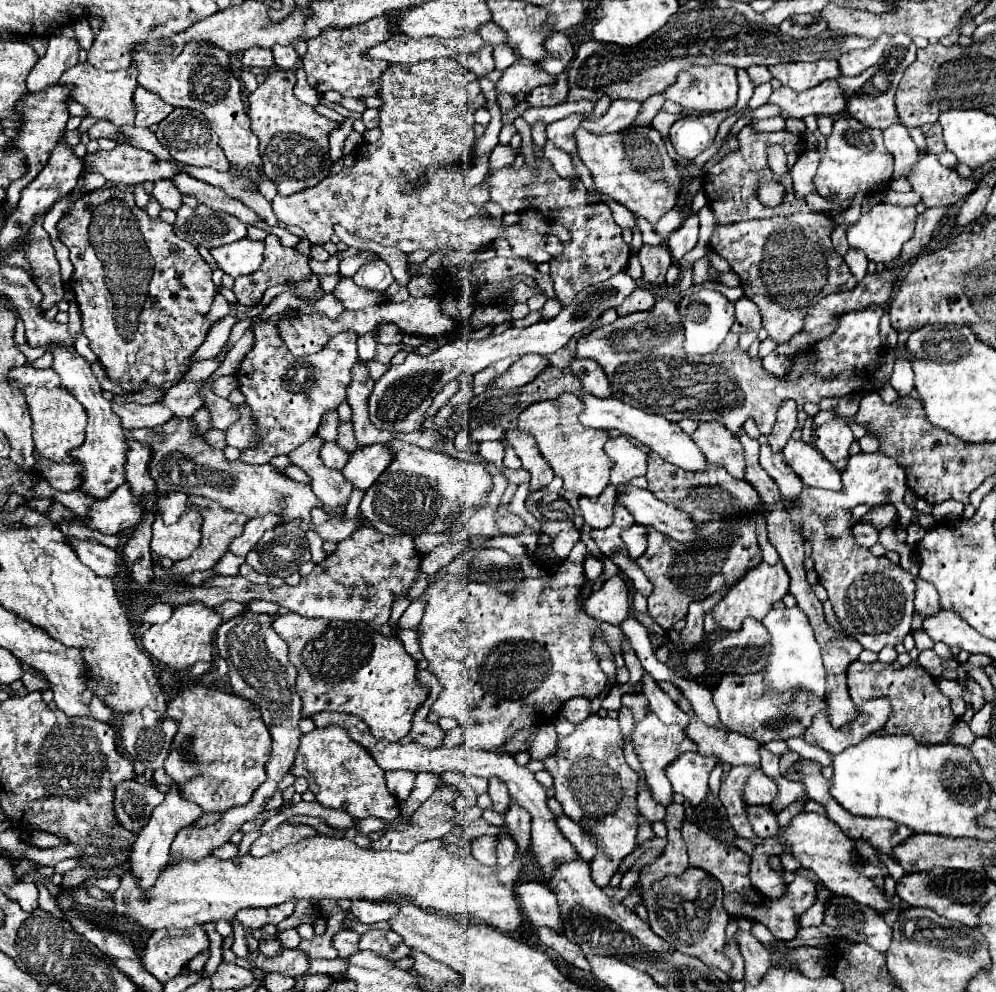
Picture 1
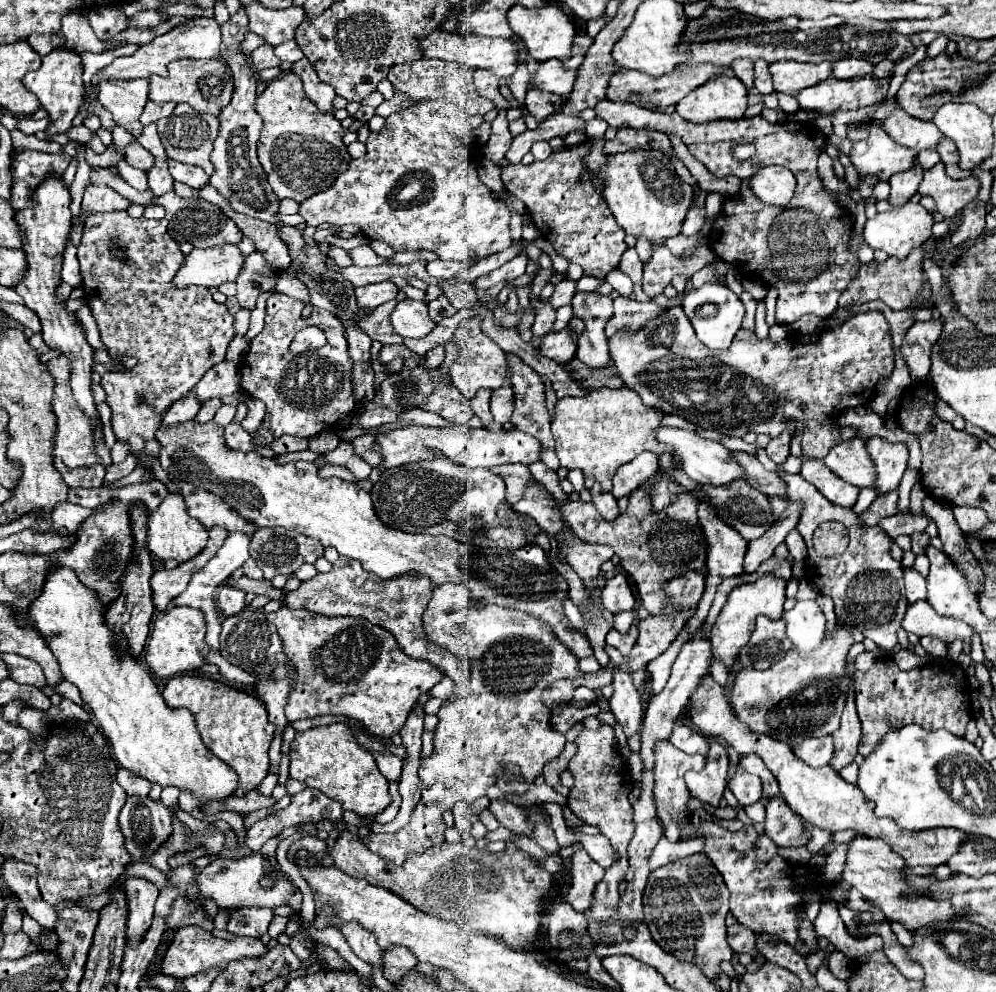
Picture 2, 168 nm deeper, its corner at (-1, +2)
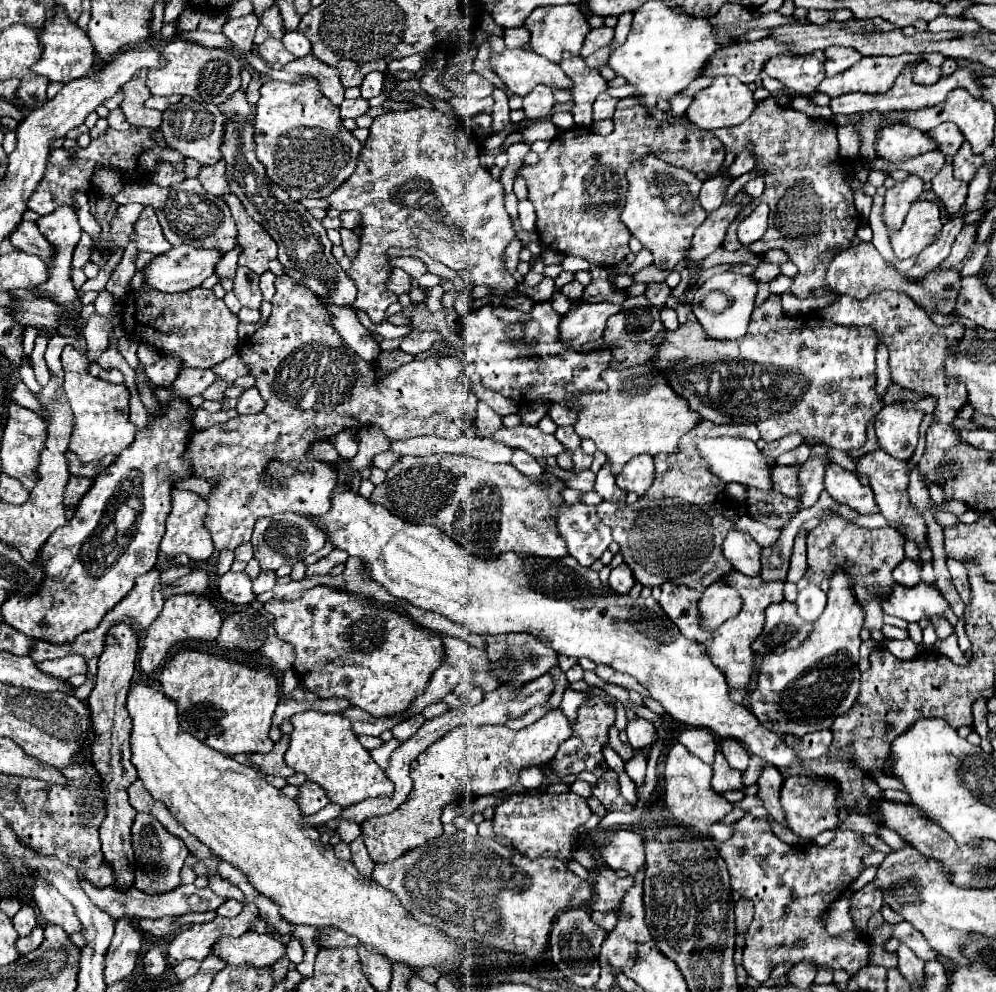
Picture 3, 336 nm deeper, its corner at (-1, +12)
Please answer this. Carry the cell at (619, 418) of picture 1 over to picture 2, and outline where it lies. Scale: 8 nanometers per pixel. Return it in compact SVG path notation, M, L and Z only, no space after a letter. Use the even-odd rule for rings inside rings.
M661 427L661 431L657 431L657 439L661 443L673 445L673 453L679 455L683 459L683 471L695 479L701 485L729 485L735 479L743 479L745 471L743 467L735 461L733 451L725 449L719 441L711 441L711 439L703 439L701 435L697 435L695 431L683 431L683 429L673 429L673 427Z

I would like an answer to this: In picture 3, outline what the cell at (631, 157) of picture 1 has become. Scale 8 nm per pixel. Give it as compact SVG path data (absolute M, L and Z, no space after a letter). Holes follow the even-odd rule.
M645 155L641 161L633 161L627 169L627 199L621 221L643 247L651 249L659 269L671 269L685 259L685 249L691 245L695 229L705 221L707 213L697 201L699 189L701 181L695 173L673 167L659 157Z

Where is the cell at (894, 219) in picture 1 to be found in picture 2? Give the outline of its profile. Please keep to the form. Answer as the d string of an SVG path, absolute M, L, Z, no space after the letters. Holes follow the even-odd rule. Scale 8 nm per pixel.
M909 201L905 207L899 207L897 211L889 209L887 213L879 213L873 219L867 219L865 223L865 241L871 249L883 249L887 255L893 255L897 259L905 259L911 249L919 247L933 235L933 215L919 203Z

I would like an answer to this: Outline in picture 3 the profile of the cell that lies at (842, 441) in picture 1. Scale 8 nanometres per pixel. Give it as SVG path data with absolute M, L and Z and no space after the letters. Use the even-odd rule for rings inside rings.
M875 449L869 451L861 457L855 457L855 473L863 475L869 479L869 485L875 493L875 501L879 505L879 511L885 515L885 519L889 521L891 527L895 527L899 533L903 533L907 539L917 541L917 545L925 545L925 521L921 515L913 513L913 509L909 507L909 497L907 497L907 485L909 485L909 475L905 471L905 461L895 461L893 457L889 457L885 451Z

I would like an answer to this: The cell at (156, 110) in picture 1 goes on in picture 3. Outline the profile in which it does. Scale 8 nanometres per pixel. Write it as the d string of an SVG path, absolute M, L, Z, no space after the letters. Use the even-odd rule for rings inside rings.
M172 95L170 97L151 96L145 102L145 106L149 109L155 109L163 112L165 111L165 109L168 109L171 105L178 103L181 98L181 95Z

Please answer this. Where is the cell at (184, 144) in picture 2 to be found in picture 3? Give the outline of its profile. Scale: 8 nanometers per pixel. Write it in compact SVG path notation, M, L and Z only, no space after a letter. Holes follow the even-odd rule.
M183 97L179 103L163 111L161 131L165 135L167 145L179 151L183 157L193 157L201 165L213 165L221 159L219 145L223 137L223 123L225 117L219 113L219 109L213 103L197 103L191 97Z

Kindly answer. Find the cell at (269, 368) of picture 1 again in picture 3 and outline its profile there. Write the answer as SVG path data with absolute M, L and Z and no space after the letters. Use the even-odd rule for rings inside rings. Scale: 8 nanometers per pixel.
M281 275L275 279L275 289L277 291L271 299L271 317L239 349L241 359L249 365L249 375L255 377L255 387L265 401L263 411L253 417L233 417L227 423L213 425L209 431L197 433L183 455L191 463L191 475L213 483L211 493L205 497L209 509L205 513L203 525L205 529L209 529L217 551L237 549L237 545L251 541L253 527L259 517L269 517L285 511L323 515L331 509L329 499L337 483L337 471L329 463L305 459L305 451L311 443L319 439L329 439L345 427L351 427L351 431L357 433L367 425L381 427L385 437L393 441L411 439L417 435L457 439L465 431L467 419L475 417L475 409L479 403L475 393L469 391L459 379L463 371L463 361L459 357L415 359L377 381L375 363L363 361L357 353L345 347L337 329L329 323L329 311L309 287L297 285L295 281L289 281L289 277ZM269 459L279 459L293 467L303 463L305 467L309 467L309 473L289 477L287 487L267 487L263 485L261 477Z

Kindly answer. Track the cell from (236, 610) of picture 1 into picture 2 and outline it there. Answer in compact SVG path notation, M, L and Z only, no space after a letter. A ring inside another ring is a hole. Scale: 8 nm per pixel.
M229 583L221 589L217 597L217 607L223 611L223 615L237 615L245 609L245 593L239 589L233 589Z

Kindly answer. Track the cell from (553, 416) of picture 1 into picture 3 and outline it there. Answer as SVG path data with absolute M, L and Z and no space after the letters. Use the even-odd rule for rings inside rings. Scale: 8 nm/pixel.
M637 365L627 371L605 371L607 391L577 393L577 421L573 425L581 439L593 439L597 449L611 461L613 475L621 473L625 463L641 453L677 453L679 439L701 419L689 409L685 399L675 395L667 381L649 365Z

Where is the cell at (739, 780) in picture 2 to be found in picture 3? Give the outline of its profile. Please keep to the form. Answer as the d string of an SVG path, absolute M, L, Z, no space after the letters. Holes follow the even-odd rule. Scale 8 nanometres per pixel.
M721 739L721 751L723 751L727 763L733 765L733 769L737 769L737 771L745 771L747 769L749 753L739 741L735 741L735 739Z

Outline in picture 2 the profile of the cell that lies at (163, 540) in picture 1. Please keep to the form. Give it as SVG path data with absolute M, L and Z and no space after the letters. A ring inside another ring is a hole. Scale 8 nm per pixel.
M169 493L163 499L163 503L149 515L147 549L153 555L157 555L159 559L175 559L179 563L185 563L203 551L203 547L207 545L207 537L209 535L201 527L201 523L197 523L197 519L189 519L189 515L185 515L185 503L183 503L181 495L177 495L177 493Z

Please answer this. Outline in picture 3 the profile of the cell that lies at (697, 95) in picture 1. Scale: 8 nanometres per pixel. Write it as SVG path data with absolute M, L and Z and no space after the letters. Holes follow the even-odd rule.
M719 77L707 89L695 93L685 115L697 127L713 129L739 125L753 109L755 99L747 85L741 85L737 77Z

